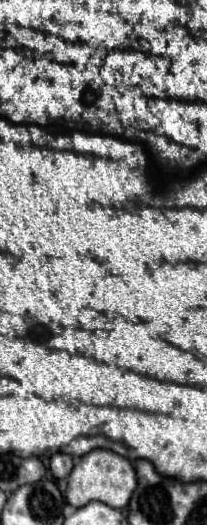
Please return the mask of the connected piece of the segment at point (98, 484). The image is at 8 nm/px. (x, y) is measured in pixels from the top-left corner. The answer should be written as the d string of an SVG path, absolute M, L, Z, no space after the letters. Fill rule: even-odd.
M91 450L85 456L77 460L69 474L69 486L67 486L67 502L75 508L85 506L91 500L105 502L111 508L125 508L129 504L129 498L137 486L137 476L133 464L113 450Z

